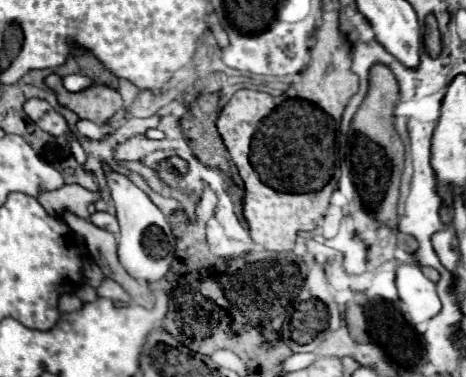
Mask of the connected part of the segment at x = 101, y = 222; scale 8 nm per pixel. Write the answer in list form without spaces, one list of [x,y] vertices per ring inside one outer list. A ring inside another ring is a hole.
[[[96,212],[90,218],[92,218],[92,222],[96,222],[96,226],[104,226],[104,230],[114,232],[114,234],[118,232],[118,220],[116,220],[116,216],[112,216],[108,212]]]

